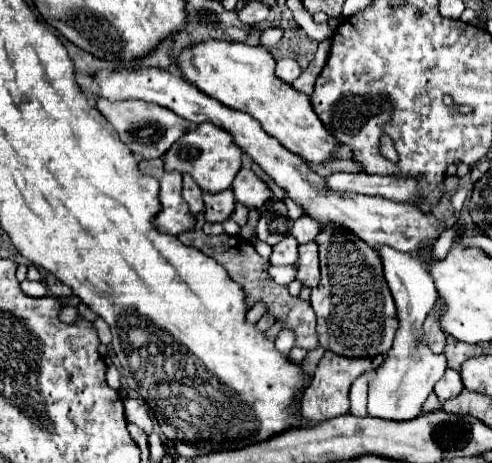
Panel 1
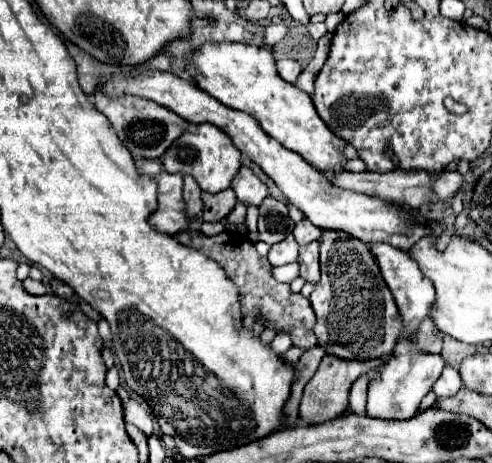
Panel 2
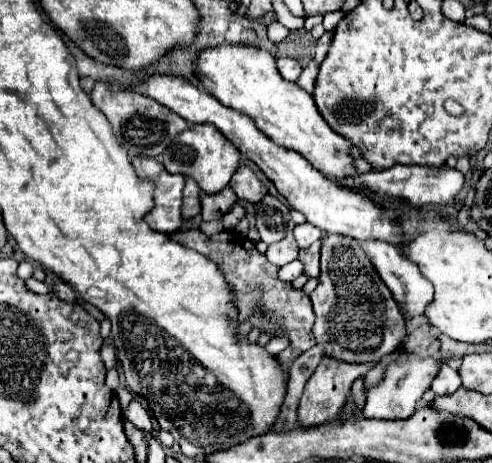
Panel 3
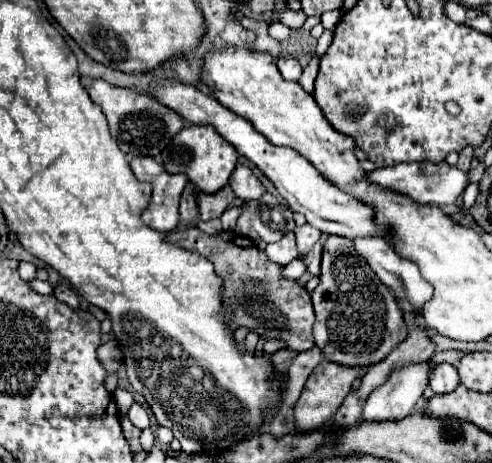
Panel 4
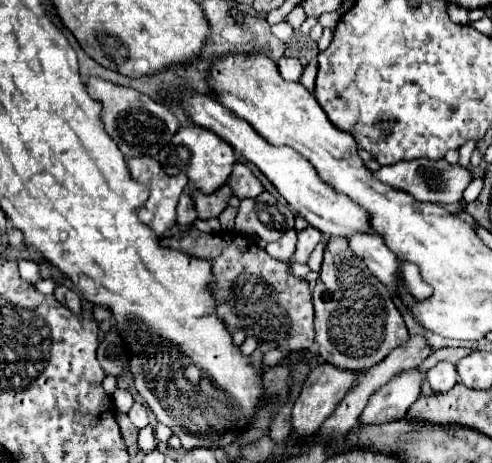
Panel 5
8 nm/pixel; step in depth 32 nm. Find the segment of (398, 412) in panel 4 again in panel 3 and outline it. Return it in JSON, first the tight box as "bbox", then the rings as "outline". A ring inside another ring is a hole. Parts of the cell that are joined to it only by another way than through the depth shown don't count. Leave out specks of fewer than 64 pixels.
{"bbox":[362,354,442,420],"outline":[[[400,354],[386,368],[382,380],[368,388],[368,400],[366,400],[366,406],[364,406],[362,414],[366,418],[384,418],[384,420],[410,418],[414,414],[414,410],[416,410],[418,400],[430,388],[432,380],[438,376],[440,368],[442,368],[442,360],[436,358],[436,356],[420,358],[420,356],[412,356],[412,354]]]}

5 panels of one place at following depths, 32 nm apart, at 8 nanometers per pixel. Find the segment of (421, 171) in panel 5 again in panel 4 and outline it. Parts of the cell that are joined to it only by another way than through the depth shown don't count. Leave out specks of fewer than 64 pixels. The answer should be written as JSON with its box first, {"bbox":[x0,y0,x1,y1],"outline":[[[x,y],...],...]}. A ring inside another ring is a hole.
{"bbox":[364,162,468,206],"outline":[[[416,162],[416,164],[396,164],[392,168],[378,168],[372,170],[364,176],[370,184],[376,184],[388,192],[394,194],[404,194],[412,198],[418,204],[432,204],[432,206],[446,206],[454,204],[458,196],[464,192],[468,186],[468,174],[462,172],[456,166],[448,166],[446,162],[442,164],[428,164],[428,162]]]}

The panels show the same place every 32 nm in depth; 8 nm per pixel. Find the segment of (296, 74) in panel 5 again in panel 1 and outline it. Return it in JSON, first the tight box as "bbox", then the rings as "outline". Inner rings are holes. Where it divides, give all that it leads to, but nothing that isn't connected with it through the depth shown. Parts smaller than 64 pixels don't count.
{"bbox":[276,58,300,84],"outline":[[[280,58],[276,60],[276,76],[286,82],[286,84],[292,84],[298,76],[300,76],[300,66],[296,60],[292,58]]]}

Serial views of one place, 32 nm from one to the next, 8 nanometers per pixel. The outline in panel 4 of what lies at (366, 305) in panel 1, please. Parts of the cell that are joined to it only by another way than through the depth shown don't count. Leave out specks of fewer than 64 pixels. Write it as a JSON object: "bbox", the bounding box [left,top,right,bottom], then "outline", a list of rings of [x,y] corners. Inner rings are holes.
{"bbox":[312,236,406,366],"outline":[[[338,236],[324,240],[320,284],[312,292],[312,304],[316,312],[316,346],[322,350],[322,356],[332,362],[370,366],[406,340],[406,322],[392,290],[380,282],[368,262],[356,252],[354,240]]]}

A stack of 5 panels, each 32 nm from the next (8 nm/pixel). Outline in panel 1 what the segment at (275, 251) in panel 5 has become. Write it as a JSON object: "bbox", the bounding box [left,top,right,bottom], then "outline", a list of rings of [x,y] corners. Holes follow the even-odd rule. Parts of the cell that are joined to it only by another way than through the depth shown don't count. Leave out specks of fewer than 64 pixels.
{"bbox":[270,236,298,264],"outline":[[[286,236],[280,244],[274,246],[270,264],[294,264],[298,258],[298,242],[292,236]]]}

